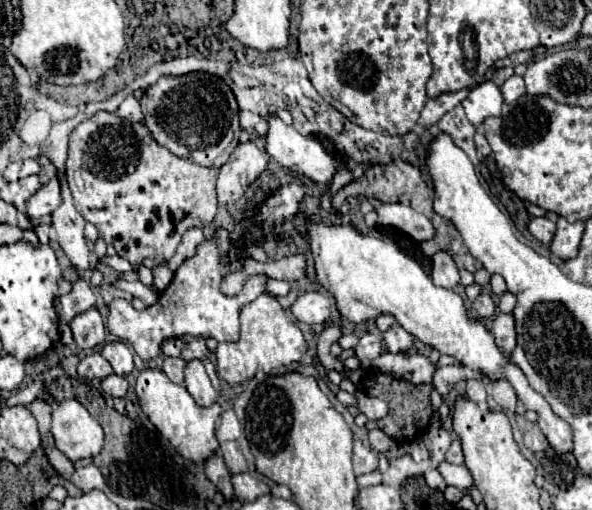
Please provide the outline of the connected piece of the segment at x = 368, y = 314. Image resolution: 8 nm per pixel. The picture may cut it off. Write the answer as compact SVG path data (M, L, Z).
M311 218L307 224L307 236L315 258L317 280L335 296L337 310L343 318L359 324L377 318L381 312L393 314L397 322L423 344L457 358L463 366L481 370L491 380L507 378L527 410L539 414L537 424L553 450L559 454L573 450L569 424L553 414L545 398L529 386L523 372L501 354L493 344L493 334L479 320L469 320L465 316L463 298L453 290L437 288L425 270L413 258L403 254L395 242L386 237L363 236L349 224L325 226L317 218Z

